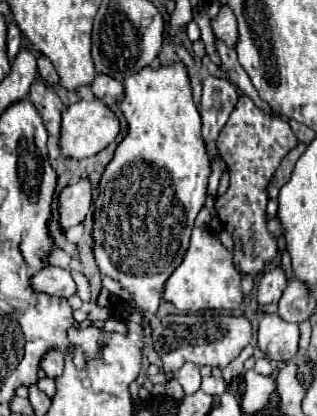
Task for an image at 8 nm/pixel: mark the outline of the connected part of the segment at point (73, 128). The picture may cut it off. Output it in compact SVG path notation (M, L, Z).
M97 98L91 102L79 100L79 102L71 104L69 108L65 108L65 112L63 112L61 140L59 140L61 148L63 148L63 156L67 156L67 158L95 156L97 152L107 148L117 138L119 132L121 132L121 122L103 100L97 100Z

